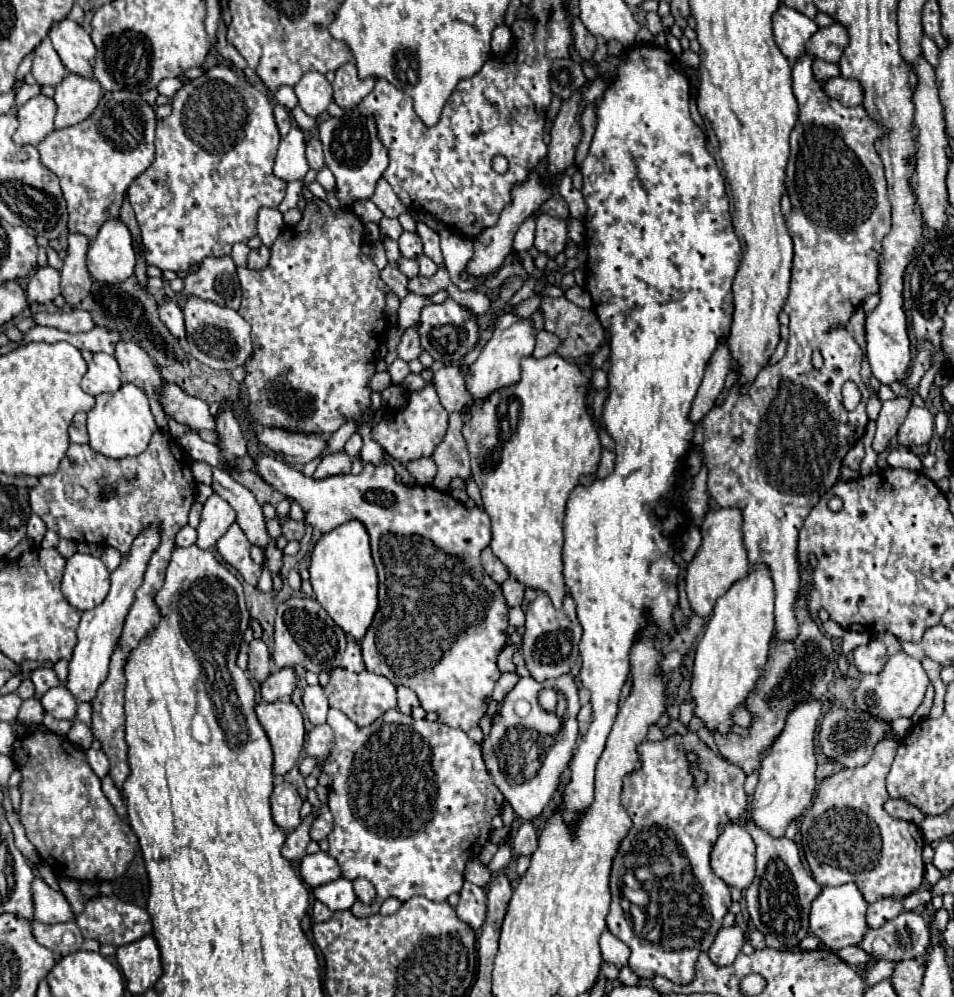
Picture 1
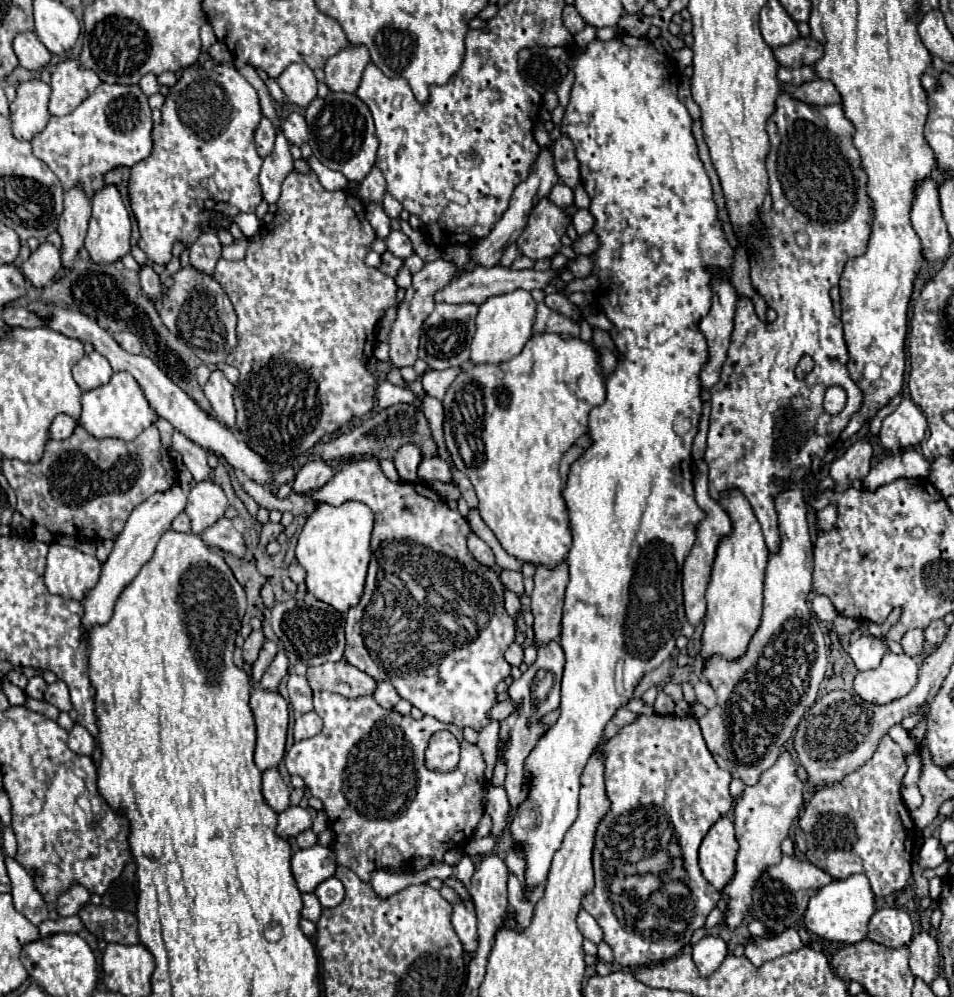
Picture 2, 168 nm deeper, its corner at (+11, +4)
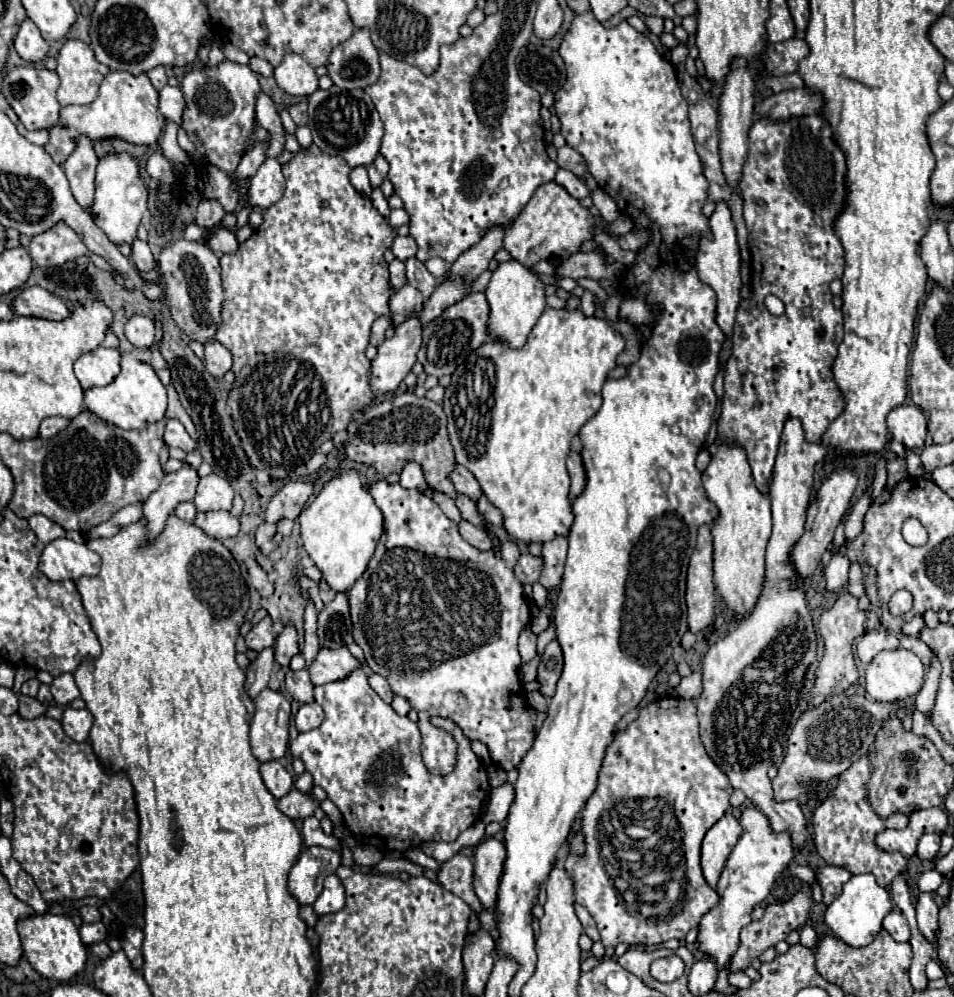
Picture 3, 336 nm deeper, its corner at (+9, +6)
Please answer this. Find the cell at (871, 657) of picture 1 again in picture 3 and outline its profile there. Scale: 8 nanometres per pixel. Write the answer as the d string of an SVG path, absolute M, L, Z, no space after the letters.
M887 630L869 632L857 642L857 654L859 654L861 662L865 662L865 664L869 664L879 652L895 650L895 648L899 648L899 638L897 638L897 634L893 636Z

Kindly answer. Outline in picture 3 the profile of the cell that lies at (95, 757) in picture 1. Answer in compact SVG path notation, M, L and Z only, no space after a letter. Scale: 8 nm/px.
M65 708L61 716L61 726L69 738L73 738L75 742L85 742L91 730L91 714L87 710Z

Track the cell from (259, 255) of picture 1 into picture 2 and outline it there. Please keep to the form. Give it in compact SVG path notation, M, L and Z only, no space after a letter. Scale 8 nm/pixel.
M239 238L231 246L223 248L223 258L225 260L241 260L247 254L247 246L249 246L249 240L247 238Z

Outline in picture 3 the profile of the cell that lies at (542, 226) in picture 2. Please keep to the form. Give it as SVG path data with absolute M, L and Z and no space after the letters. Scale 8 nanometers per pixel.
M547 182L535 190L517 220L505 228L503 248L515 260L531 268L539 260L567 260L571 254L581 250L585 240L593 240L595 234L603 232L605 226L607 222L601 216L591 216L591 212L583 208L579 200L573 198L561 184Z

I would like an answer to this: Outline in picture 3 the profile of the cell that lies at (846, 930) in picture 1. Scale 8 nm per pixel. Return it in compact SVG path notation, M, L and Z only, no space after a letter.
M857 874L857 876L851 876L851 880L843 886L843 892L835 898L835 902L831 906L827 906L825 924L833 930L833 934L837 938L847 942L849 946L859 948L859 946L867 946L875 940L875 936L881 930L883 918L891 912L891 908L893 908L891 896L885 888L881 888L875 882L875 876Z

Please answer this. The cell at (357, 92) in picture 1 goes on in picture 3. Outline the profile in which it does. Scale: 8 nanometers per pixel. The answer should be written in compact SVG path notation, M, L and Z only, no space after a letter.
M357 28L349 40L335 46L327 70L339 88L367 88L379 78L379 50L373 46L367 28Z

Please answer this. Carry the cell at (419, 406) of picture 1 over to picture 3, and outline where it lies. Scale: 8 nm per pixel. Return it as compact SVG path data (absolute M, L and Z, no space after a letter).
M409 462L403 472L401 472L401 482L399 482L403 488L415 488L419 492L427 492L427 482L425 482L425 476L423 476L423 470L419 468L419 464L415 462Z

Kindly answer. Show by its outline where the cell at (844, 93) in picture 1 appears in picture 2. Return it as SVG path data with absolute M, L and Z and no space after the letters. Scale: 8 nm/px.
M813 80L813 82L805 82L801 84L793 96L801 102L813 104L813 106L825 106L825 104L841 104L841 94L837 92L837 88L833 86L833 82L829 80Z

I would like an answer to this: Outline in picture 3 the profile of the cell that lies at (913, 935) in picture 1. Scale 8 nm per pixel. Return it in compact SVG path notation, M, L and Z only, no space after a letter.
M893 910L891 914L885 916L883 920L883 928L897 940L897 942L909 942L909 926L907 926L907 918L903 916L901 910Z

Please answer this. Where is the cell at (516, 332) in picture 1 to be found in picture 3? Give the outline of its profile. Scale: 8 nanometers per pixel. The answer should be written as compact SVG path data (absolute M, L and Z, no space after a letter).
M509 260L501 262L485 290L489 306L491 306L491 318L489 318L489 336L491 338L501 338L509 342L511 348L521 348L539 320L539 316L545 310L545 282L527 266L523 266L519 260Z

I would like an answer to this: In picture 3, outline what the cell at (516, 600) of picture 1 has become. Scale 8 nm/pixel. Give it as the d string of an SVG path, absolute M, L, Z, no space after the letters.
M529 552L523 554L515 566L515 576L523 582L523 584L535 584L541 576L543 570L543 558L531 556Z

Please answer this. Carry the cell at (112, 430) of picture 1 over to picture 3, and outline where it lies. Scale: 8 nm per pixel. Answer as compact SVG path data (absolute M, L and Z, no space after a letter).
M127 352L121 356L121 372L119 376L101 388L89 388L85 392L85 404L91 412L95 412L99 418L103 418L109 424L115 424L123 430L133 428L147 428L149 424L161 420L167 410L167 388L159 380L155 368L139 360L133 352Z

